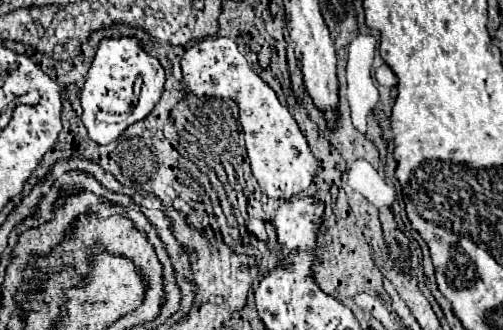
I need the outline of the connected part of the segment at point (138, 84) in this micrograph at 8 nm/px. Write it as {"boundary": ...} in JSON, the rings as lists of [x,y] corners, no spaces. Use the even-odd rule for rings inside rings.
{"boundary":[[[109,38],[97,48],[97,56],[87,72],[85,86],[80,92],[83,109],[81,120],[89,138],[97,144],[115,142],[131,124],[151,114],[163,92],[165,72],[157,58],[149,56],[137,38]]]}

